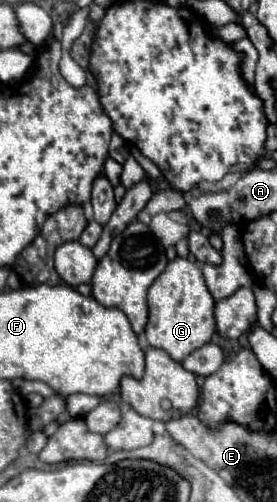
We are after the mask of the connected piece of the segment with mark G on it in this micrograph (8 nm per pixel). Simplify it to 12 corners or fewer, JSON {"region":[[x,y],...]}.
{"region":[[175,258],[149,288],[149,346],[183,362],[215,334],[201,270]]}

